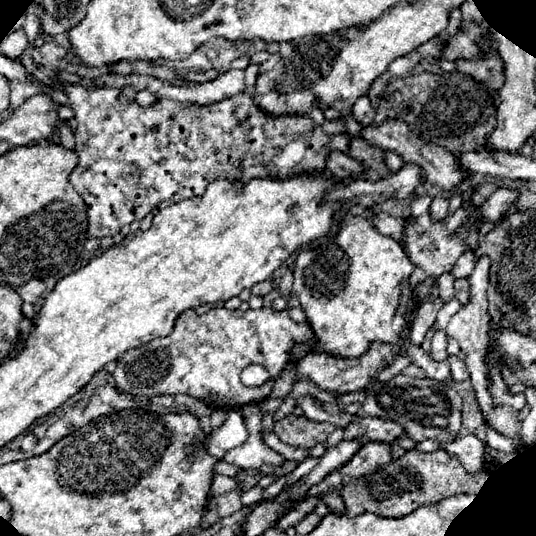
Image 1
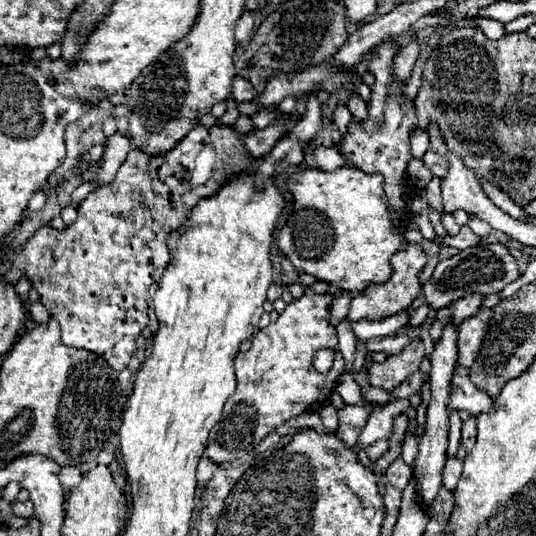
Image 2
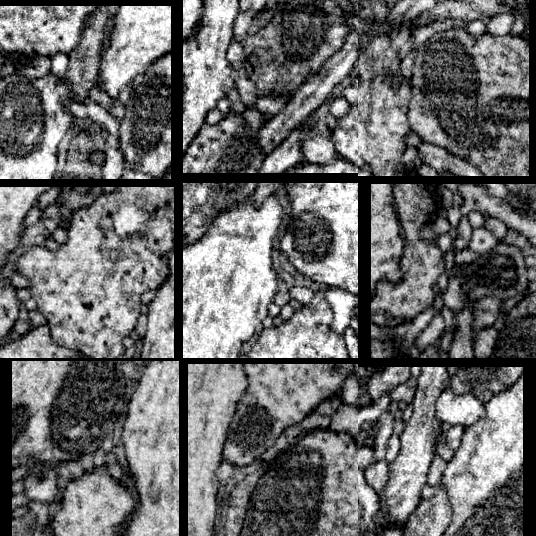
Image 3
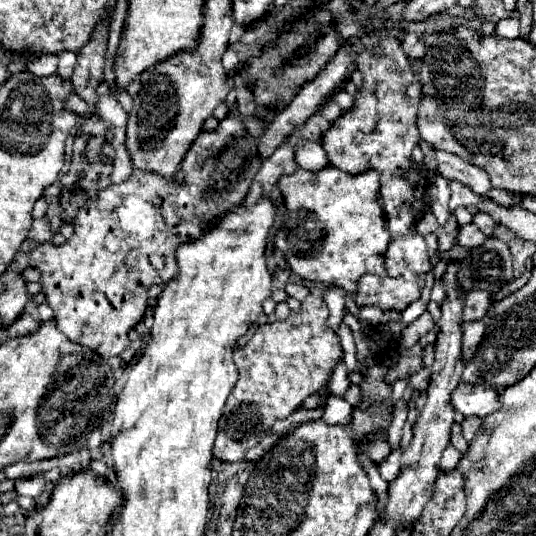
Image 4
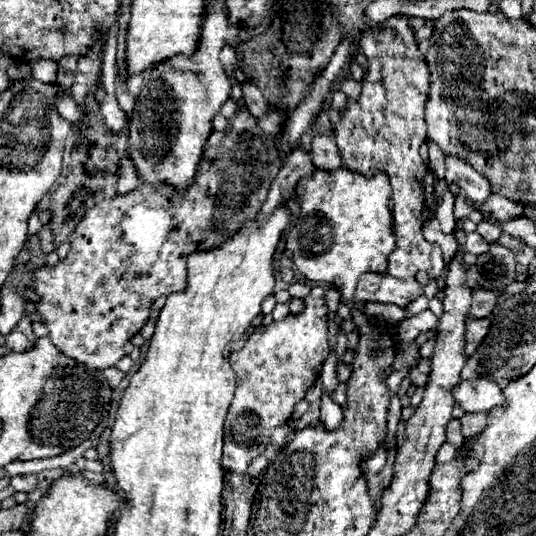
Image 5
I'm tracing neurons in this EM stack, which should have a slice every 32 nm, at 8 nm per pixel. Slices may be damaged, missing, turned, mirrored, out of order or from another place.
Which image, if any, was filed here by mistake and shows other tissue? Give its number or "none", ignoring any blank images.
none

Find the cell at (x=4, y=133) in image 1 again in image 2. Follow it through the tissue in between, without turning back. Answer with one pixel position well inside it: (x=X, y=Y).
(x=3, y=317)

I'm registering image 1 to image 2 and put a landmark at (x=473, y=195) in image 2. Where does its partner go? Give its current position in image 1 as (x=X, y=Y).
(x=475, y=341)

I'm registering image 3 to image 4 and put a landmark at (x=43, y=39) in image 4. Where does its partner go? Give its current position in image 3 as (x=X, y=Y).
(x=35, y=44)

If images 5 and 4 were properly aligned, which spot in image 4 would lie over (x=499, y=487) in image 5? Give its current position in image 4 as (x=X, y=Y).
(x=505, y=491)

